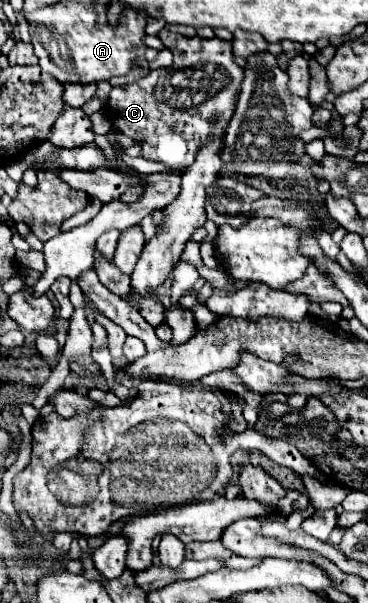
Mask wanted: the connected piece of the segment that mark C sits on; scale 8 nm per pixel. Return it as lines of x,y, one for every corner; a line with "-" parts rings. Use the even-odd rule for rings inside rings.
161,30
157,38
173,52
173,64
169,68
159,68
151,70
149,76
141,78
141,82
131,82
125,86
117,86
111,90
105,112
111,120
111,124
129,136
135,144
141,144
141,156
147,160
157,160
169,170
185,170
189,162
195,160
197,150
213,136
213,126
211,126
211,116
219,114
217,120
217,136
223,134
227,128
241,90
241,80
243,80
243,68
239,68
233,62
233,50
231,44
221,40
221,38
187,38
169,30

